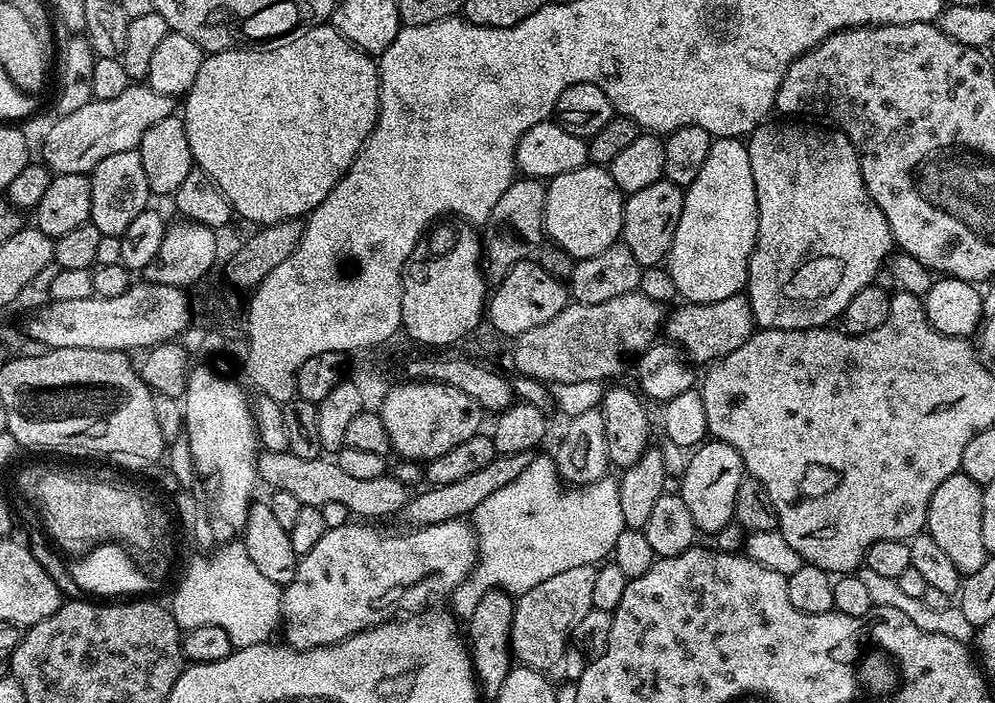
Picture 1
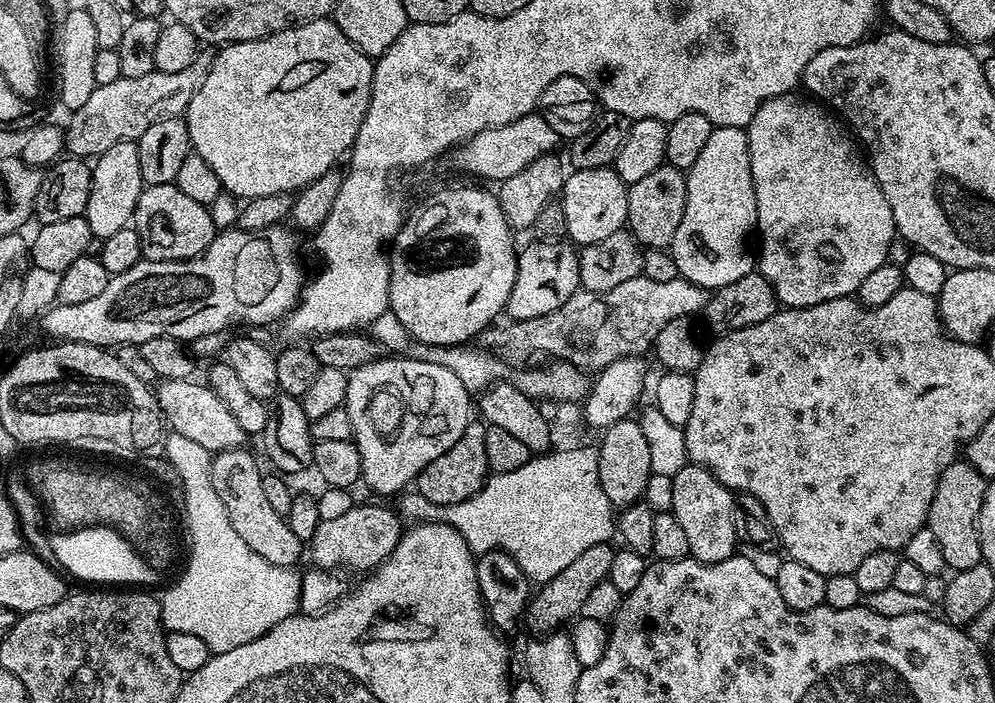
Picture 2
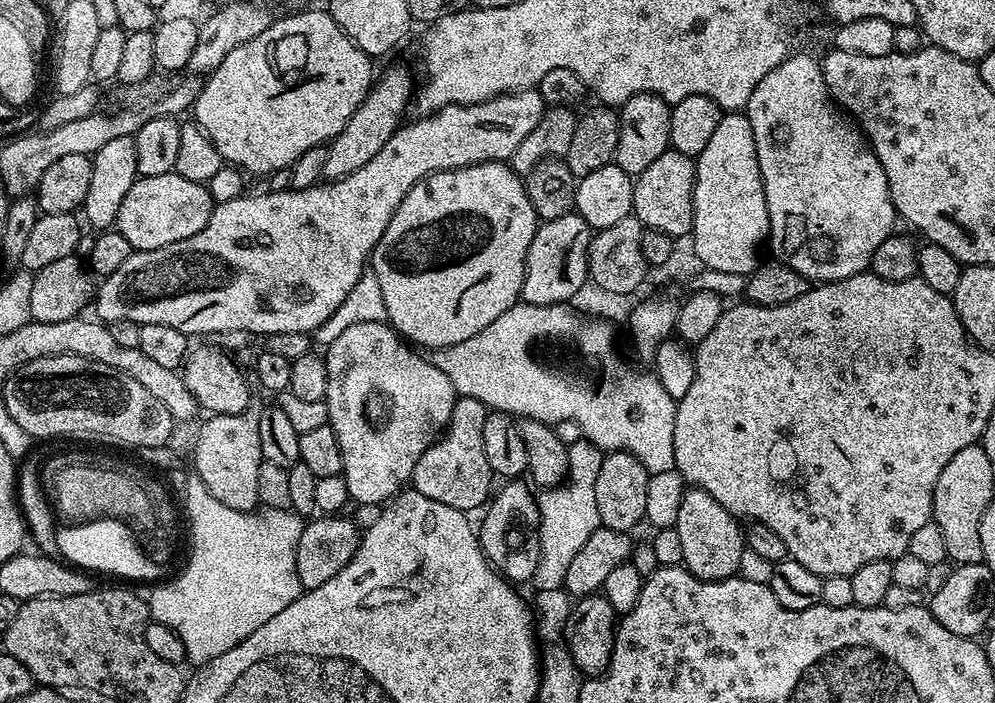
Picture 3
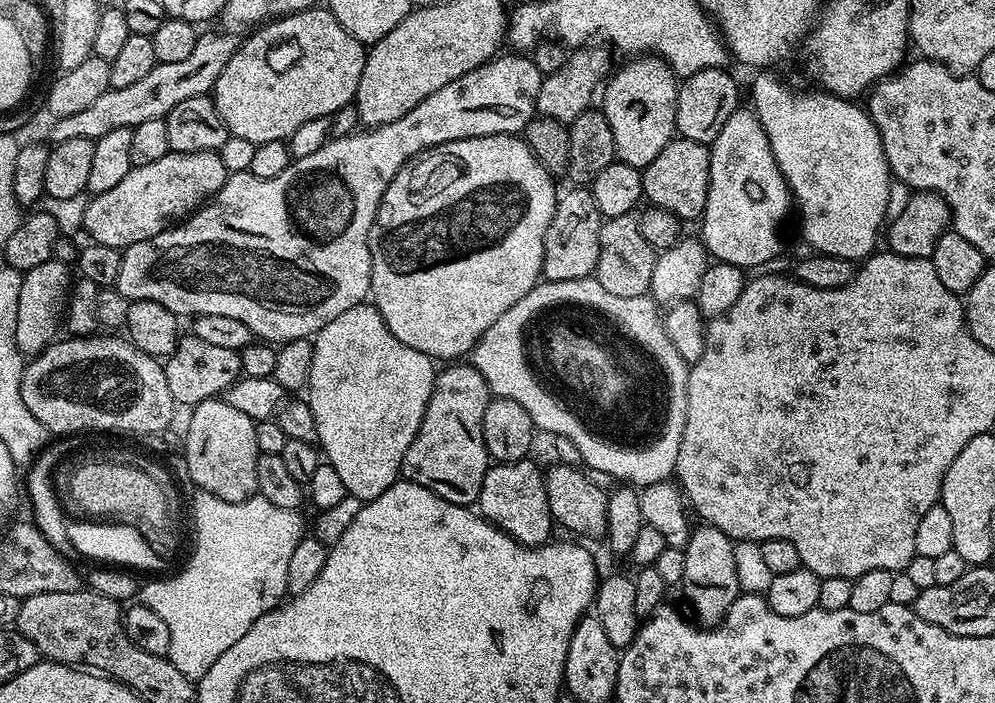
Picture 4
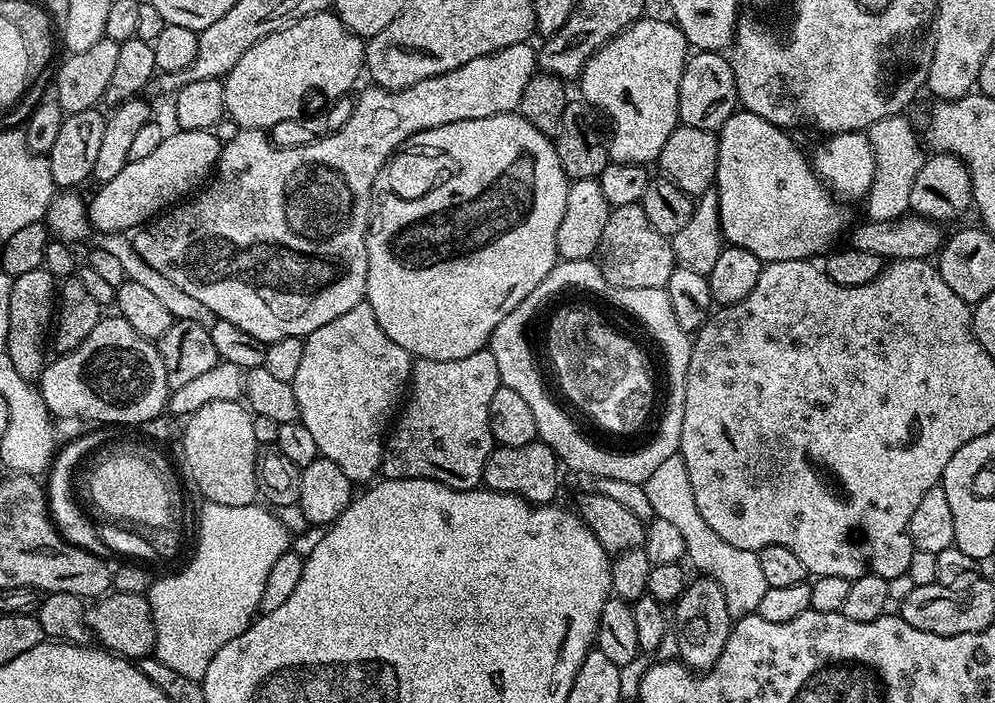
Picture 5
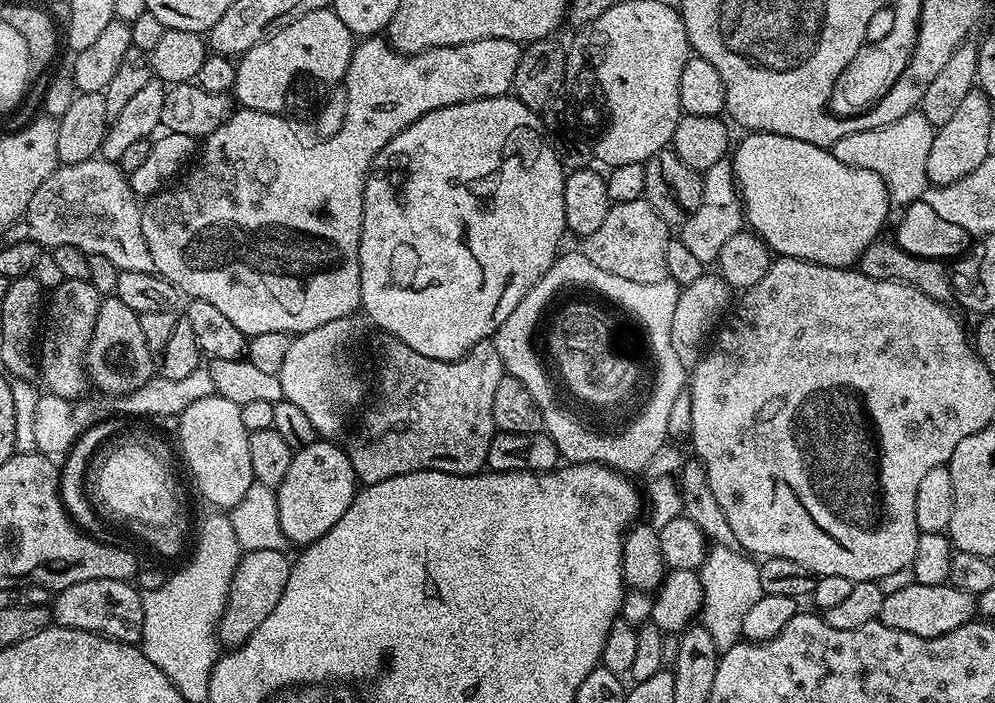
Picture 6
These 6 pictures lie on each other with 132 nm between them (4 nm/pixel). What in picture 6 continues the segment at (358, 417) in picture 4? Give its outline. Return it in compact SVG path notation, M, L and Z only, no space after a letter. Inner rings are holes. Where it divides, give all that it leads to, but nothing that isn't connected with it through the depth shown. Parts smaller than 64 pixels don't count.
M355 315L343 316L334 322L326 322L326 326L293 335L290 350L286 353L286 362L282 362L282 370L278 373L284 399L294 402L294 406L299 406L306 413L306 418L310 418L320 438L336 438L343 430L348 415L356 407L361 407L360 395L364 392L364 384L356 373L356 360L352 357L352 347L360 340L360 324L356 319Z

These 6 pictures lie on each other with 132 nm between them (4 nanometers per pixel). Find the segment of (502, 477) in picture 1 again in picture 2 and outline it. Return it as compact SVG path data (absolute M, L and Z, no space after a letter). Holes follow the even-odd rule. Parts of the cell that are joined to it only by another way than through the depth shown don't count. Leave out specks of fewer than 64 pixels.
M357 503L346 514L338 518L321 520L318 530L314 530L314 538L310 542L312 548L312 560L317 569L320 570L340 570L345 568L348 572L364 572L375 570L380 567L381 562L387 558L398 544L401 536L406 531L406 524L400 521L400 516L392 508L383 508L380 504L360 504Z

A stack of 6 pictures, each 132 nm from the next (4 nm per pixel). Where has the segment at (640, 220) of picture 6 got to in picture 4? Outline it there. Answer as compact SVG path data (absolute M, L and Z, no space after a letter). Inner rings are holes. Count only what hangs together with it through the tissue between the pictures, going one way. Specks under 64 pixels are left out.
M627 212L618 218L607 218L600 226L598 262L594 273L596 281L607 292L621 298L647 296L652 291L654 262L657 255L657 249L652 248L642 234L640 218L636 212Z

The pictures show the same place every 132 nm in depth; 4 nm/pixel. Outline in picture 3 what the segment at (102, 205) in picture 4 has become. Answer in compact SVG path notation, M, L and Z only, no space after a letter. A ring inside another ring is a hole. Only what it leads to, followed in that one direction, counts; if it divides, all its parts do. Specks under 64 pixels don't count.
M174 170L162 175L139 177L122 200L122 206L119 207L114 226L130 242L133 251L145 252L146 250L161 249L162 246L172 245L174 242L198 234L205 228L215 205L207 185L182 178Z

